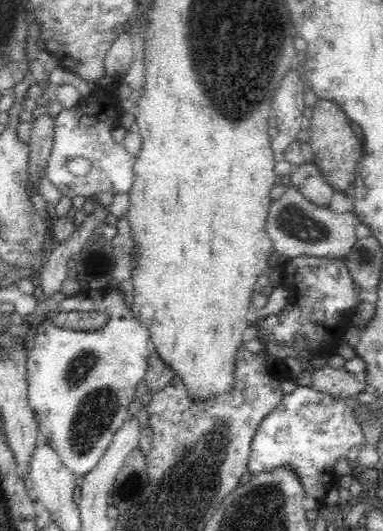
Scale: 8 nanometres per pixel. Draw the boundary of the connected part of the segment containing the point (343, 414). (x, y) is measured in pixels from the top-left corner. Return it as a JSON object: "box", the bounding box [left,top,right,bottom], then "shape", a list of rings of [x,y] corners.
{"box":[246,385,364,511],"shape":[[[311,385],[297,386],[293,392],[285,394],[281,403],[263,418],[253,435],[246,477],[275,471],[281,466],[291,468],[303,486],[304,508],[307,511],[321,510],[325,495],[337,482],[333,468],[339,458],[352,447],[364,443],[362,427],[343,400],[315,390]]]}

